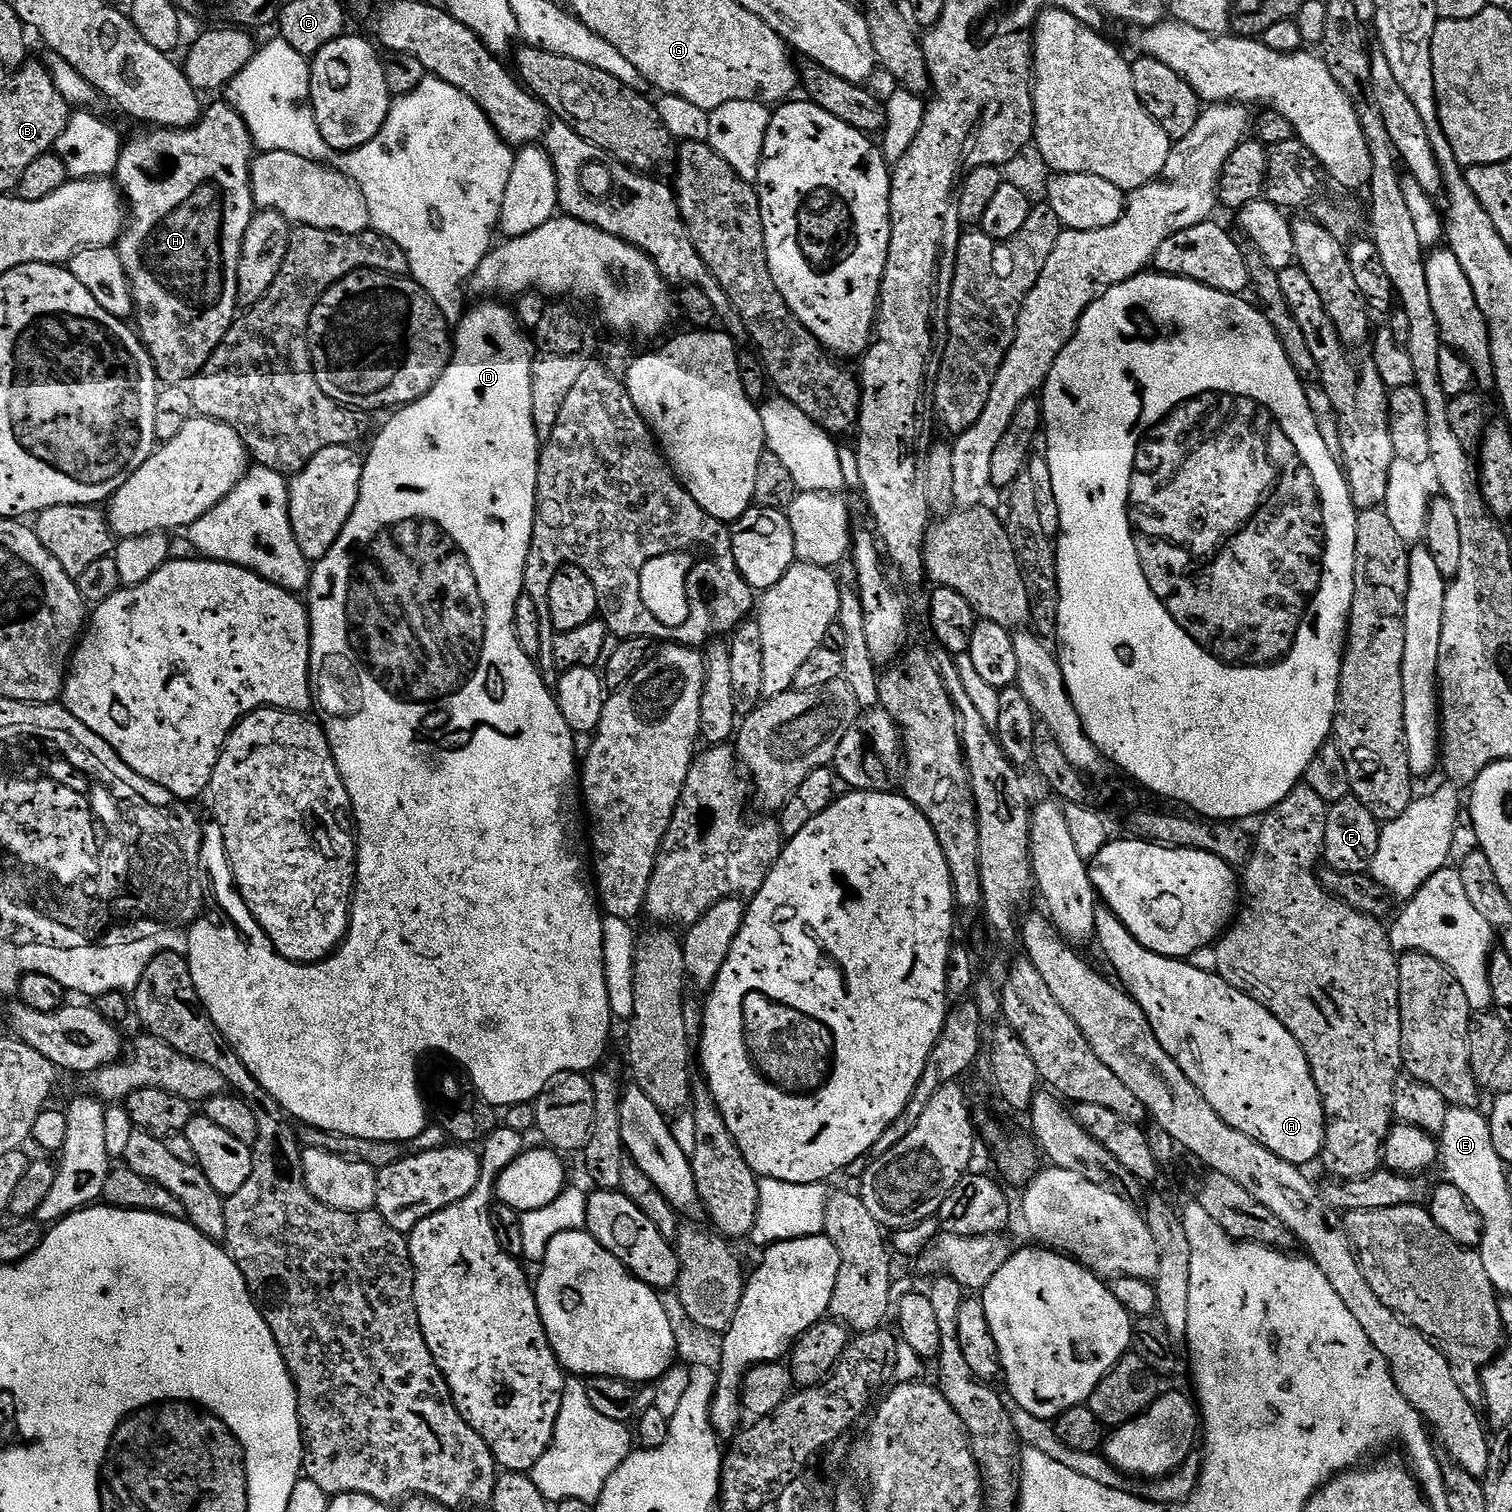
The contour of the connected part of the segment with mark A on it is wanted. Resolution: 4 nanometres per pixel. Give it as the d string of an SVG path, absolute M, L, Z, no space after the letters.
M1097 907L1094 930L1095 943L1100 943L1101 954L1116 971L1115 979L1145 1012L1162 1049L1201 1092L1202 1098L1213 1107L1214 1114L1218 1114L1226 1126L1242 1130L1246 1138L1266 1146L1266 1150L1278 1154L1278 1158L1286 1162L1305 1166L1315 1156L1317 1159L1324 1150L1324 1107L1306 1054L1290 1030L1286 1030L1270 1010L1256 1004L1254 998L1242 990L1227 984L1215 971L1204 966L1195 968L1184 958L1159 956L1157 952L1146 950L1146 946L1136 941L1109 908Z

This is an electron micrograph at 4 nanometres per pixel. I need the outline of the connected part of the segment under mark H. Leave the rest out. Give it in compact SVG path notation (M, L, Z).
M225 101L214 103L201 113L201 117L189 128L152 128L140 130L132 141L125 143L120 150L120 157L114 173L115 183L126 201L126 223L114 247L120 256L122 270L128 276L128 285L132 291L134 305L135 327L146 349L147 359L151 367L156 369L156 375L165 385L183 385L191 381L197 372L204 369L204 364L214 354L214 350L226 338L230 326L238 315L238 258L240 257L240 243L250 226L254 215L254 201L252 198L252 161L254 159L254 145L252 135L245 122L232 106Z

